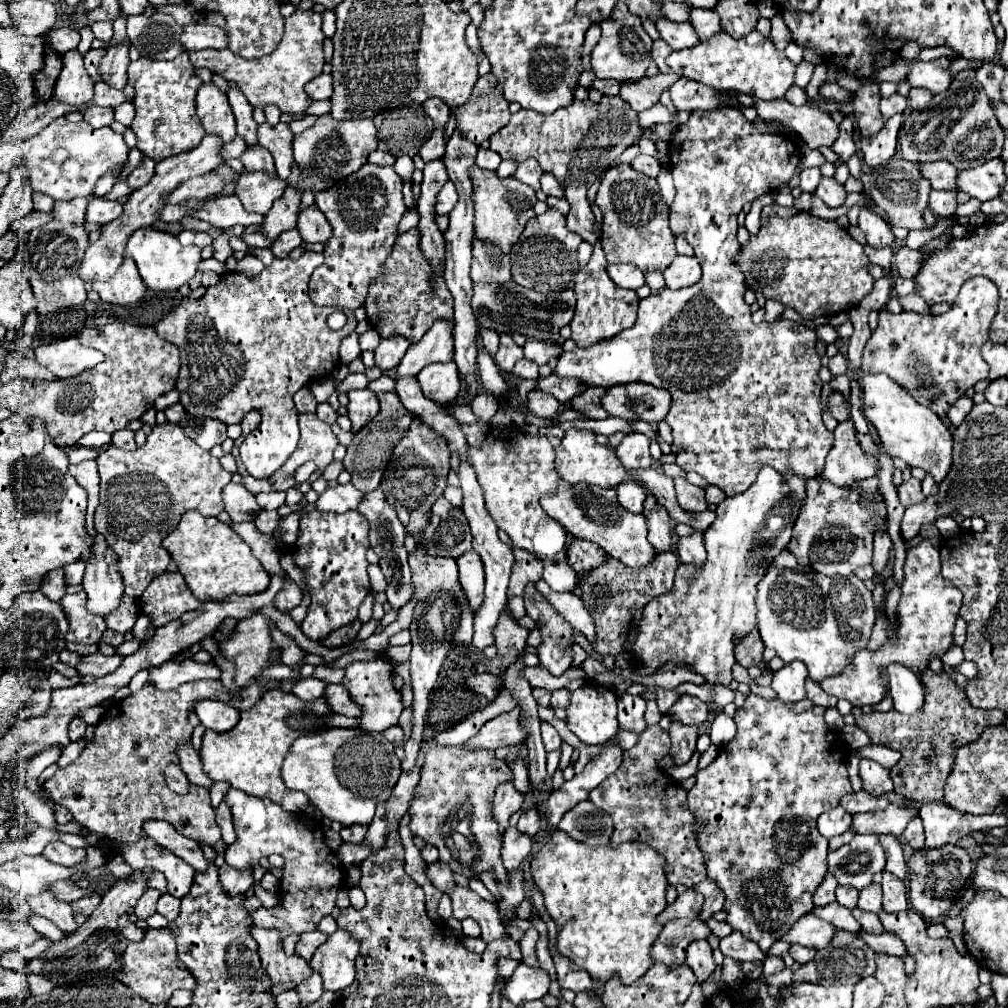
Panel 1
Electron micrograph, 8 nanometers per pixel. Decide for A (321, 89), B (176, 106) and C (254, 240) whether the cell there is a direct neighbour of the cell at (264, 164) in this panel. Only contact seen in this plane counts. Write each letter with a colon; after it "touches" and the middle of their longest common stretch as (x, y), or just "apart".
A: apart
B: apart
C: apart

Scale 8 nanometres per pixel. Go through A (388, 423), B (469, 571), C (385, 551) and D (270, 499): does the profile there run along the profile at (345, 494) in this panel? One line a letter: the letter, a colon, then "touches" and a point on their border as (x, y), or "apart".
A: touches (357, 488)
B: apart
C: touches (361, 501)
D: apart

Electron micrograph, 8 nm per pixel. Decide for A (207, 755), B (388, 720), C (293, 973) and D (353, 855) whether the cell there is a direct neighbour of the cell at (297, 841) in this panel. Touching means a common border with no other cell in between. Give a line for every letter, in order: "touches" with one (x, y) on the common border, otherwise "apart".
A: touches (267, 798)
B: apart
C: touches (264, 927)
D: touches (339, 859)

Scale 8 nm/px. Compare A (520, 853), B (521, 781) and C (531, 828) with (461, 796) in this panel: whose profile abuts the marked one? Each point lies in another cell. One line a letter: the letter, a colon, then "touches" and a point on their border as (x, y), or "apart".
A: touches (500, 853)
B: touches (512, 769)
C: apart

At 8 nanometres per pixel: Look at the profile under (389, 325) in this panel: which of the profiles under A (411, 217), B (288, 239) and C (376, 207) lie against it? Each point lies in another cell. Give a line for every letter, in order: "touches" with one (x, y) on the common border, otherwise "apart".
A: touches (407, 231)
B: apart
C: touches (379, 273)

